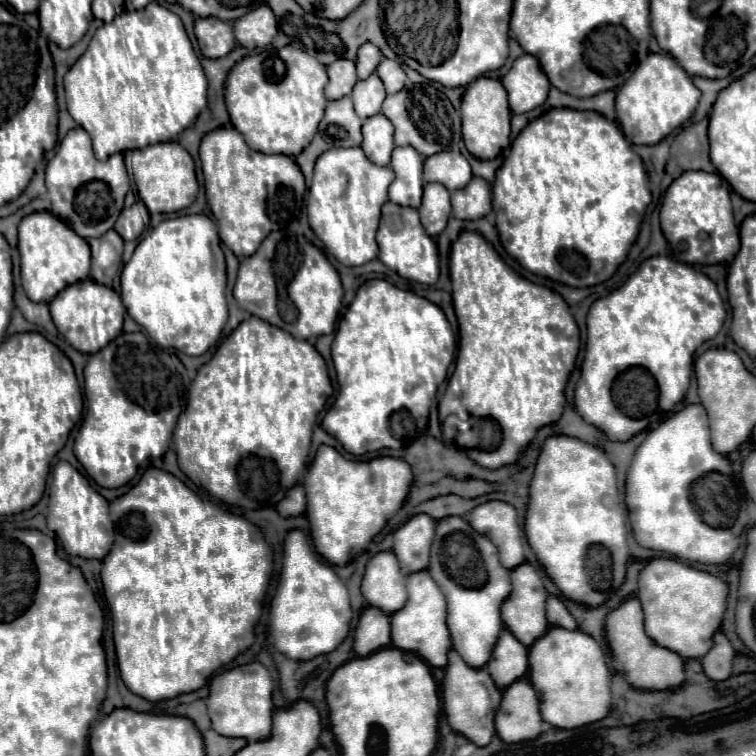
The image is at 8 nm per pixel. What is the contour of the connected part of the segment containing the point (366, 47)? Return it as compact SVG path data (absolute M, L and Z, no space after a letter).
M363 43L357 53L357 77L367 79L383 59L381 51L373 43Z

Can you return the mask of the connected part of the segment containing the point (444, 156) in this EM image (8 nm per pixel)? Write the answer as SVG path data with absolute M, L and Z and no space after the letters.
M459 151L437 153L435 157L425 159L423 179L427 183L437 181L445 185L449 191L455 191L455 189L463 189L463 185L467 185L471 177L473 177L471 167Z

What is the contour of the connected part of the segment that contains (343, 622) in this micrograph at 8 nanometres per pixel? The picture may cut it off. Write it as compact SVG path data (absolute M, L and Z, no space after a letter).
M293 529L285 539L283 569L279 587L271 601L269 631L273 647L293 661L309 661L317 655L335 651L349 633L351 605L345 583L337 573L315 553L303 531Z

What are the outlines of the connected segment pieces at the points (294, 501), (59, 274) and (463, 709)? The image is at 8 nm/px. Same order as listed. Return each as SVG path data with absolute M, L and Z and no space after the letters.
M295 485L293 489L287 491L285 499L275 507L281 517L299 517L305 513L305 497L303 497L303 487Z
M31 213L19 225L21 283L27 297L35 303L49 303L67 285L89 277L91 251L83 237L75 237L63 221L55 221L51 213Z
M451 649L449 665L445 669L445 679L443 679L443 705L445 705L445 713L451 729L465 735L469 741L473 741L479 747L487 745L495 735L493 717L495 717L495 711L499 709L499 701L501 701L501 691L491 681L491 675L487 673L487 669L471 669L459 657L459 653Z

